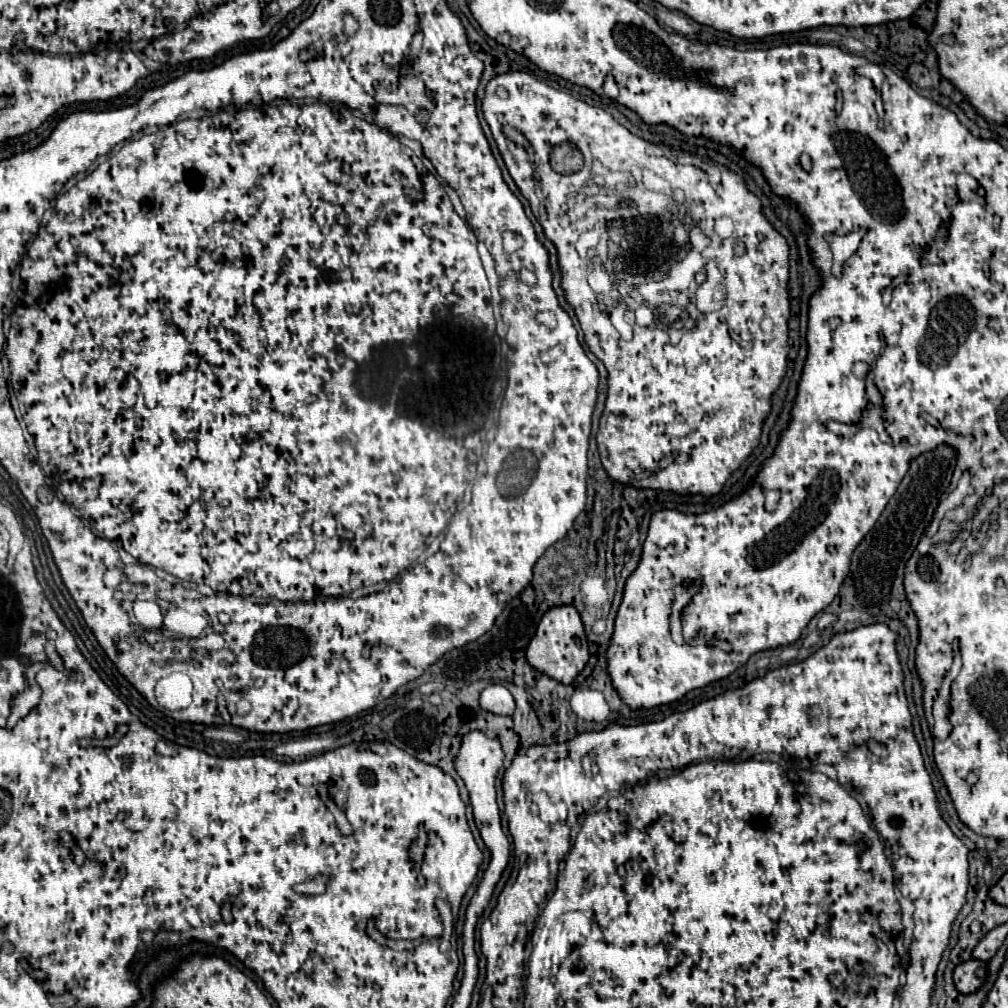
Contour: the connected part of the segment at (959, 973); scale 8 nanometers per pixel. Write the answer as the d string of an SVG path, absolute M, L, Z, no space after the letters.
M964 961L954 969L954 987L960 993L974 993L986 979L986 963L984 961Z

